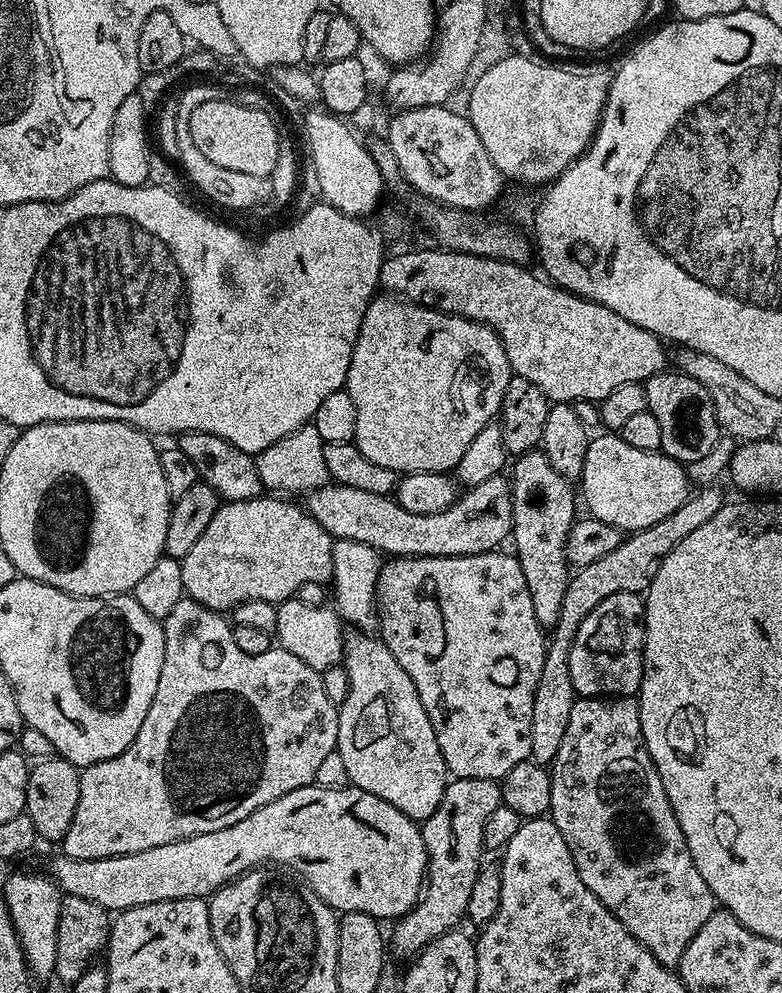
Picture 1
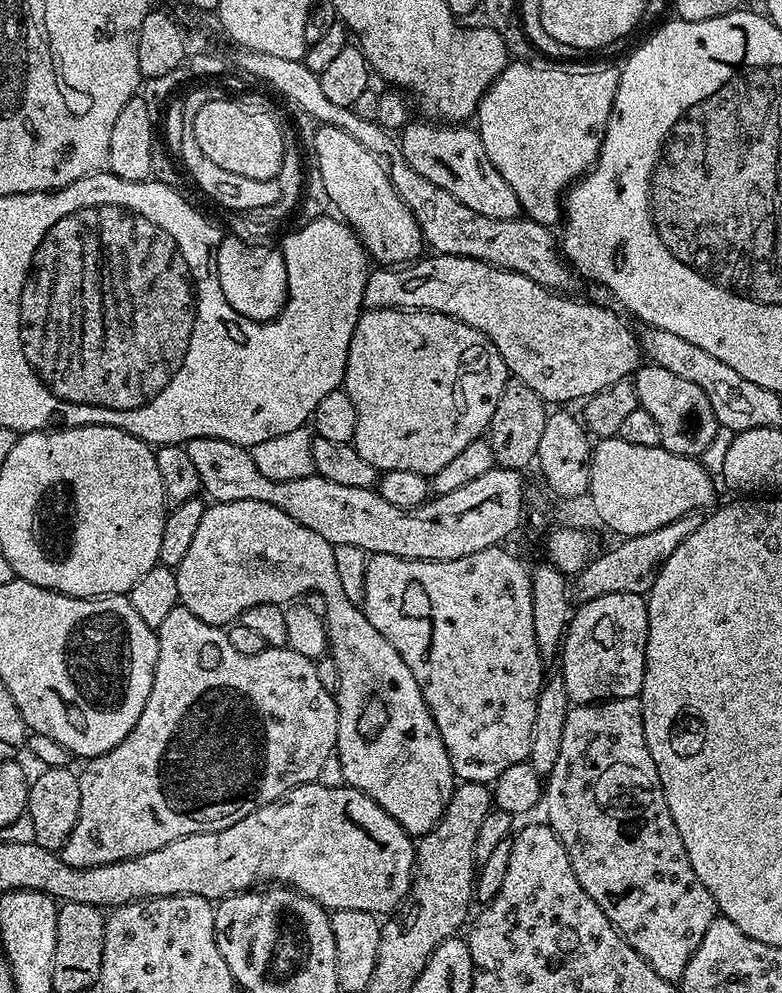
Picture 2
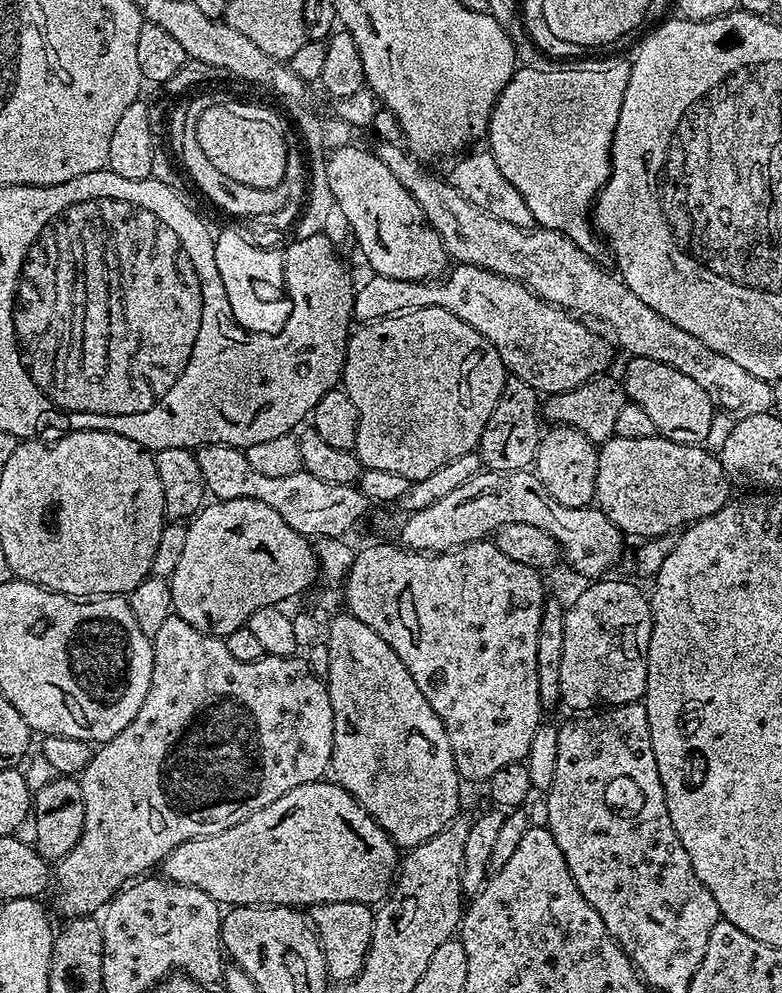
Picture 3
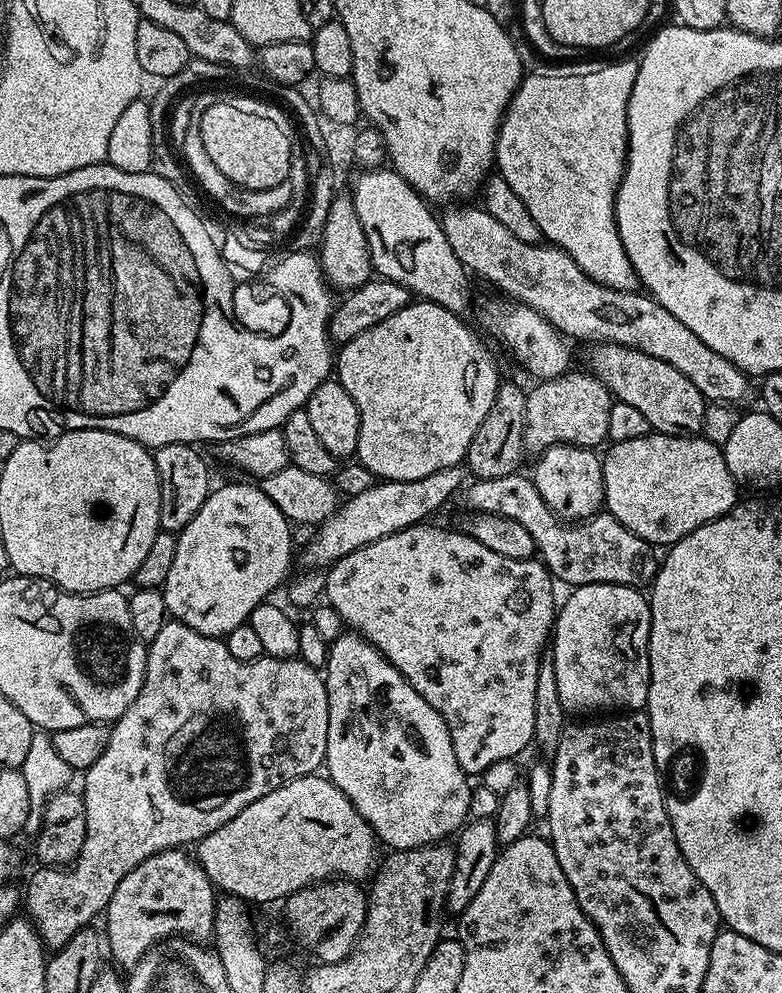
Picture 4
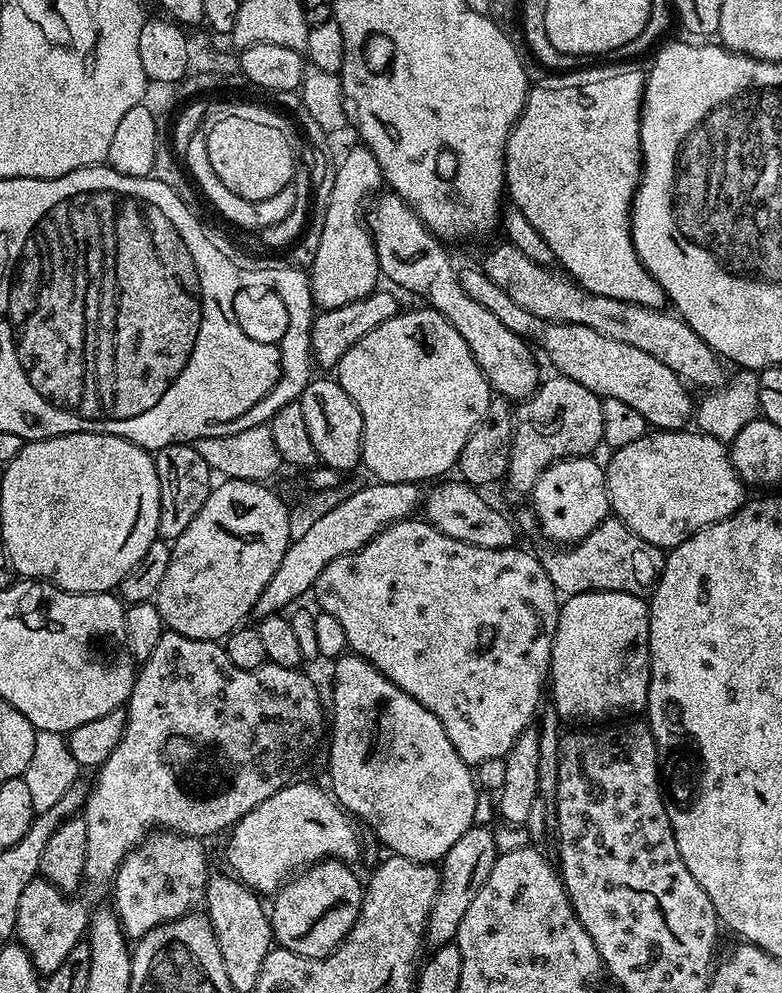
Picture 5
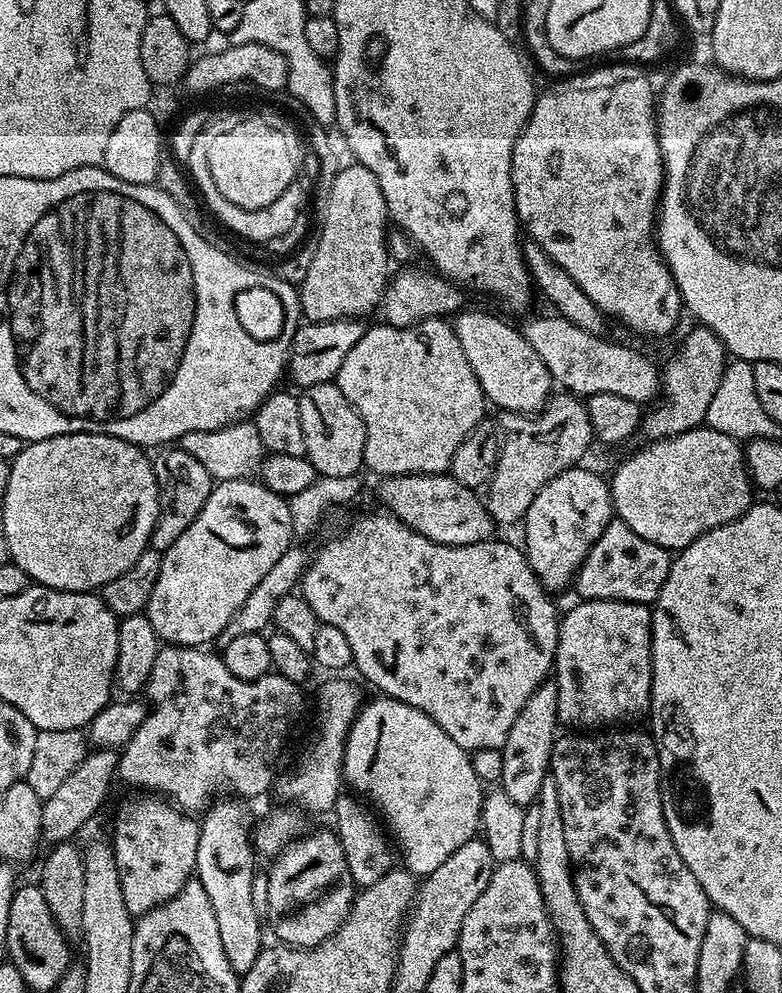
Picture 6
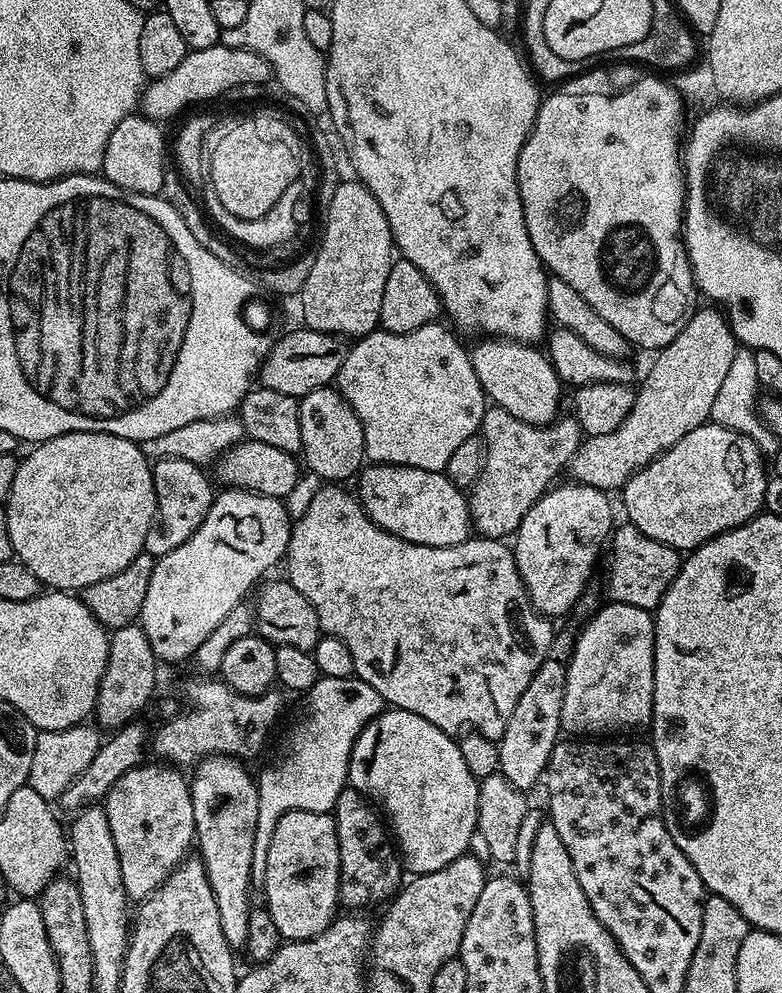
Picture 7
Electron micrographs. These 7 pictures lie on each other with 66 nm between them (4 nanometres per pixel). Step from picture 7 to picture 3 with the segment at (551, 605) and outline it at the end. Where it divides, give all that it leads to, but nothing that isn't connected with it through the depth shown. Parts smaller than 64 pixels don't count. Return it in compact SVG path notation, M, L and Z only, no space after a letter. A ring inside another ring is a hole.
M552 426L541 435L536 451L534 471L536 477L546 486L546 490L562 506L587 508L596 495L596 475L598 474L598 448L584 432L577 428Z

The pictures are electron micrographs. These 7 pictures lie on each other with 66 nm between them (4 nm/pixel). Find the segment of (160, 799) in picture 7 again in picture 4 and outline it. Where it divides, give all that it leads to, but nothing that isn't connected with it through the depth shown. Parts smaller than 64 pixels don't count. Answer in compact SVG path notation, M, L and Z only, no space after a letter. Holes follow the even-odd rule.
M168 848L164 852L154 854L146 858L122 882L118 882L118 890L110 898L106 909L108 916L108 936L106 932L106 948L112 951L112 956L121 964L119 967L124 970L131 970L136 967L136 963L144 957L156 944L164 940L170 940L173 936L184 936L191 934L196 938L206 938L212 936L212 923L216 913L216 901L218 899L217 889L210 882L210 878L202 870L200 861L188 856L187 851L180 848Z

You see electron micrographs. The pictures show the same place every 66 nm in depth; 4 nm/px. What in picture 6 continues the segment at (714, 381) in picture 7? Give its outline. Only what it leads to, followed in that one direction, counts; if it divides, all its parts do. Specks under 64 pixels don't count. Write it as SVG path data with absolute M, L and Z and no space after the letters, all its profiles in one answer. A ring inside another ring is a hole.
M695 327L685 334L680 349L669 358L668 365L663 365L662 395L655 407L648 410L653 412L643 413L642 432L648 435L649 441L667 440L669 436L701 427L706 418L706 409L714 398L714 390L718 390L718 382L722 382L726 363L724 343L708 328Z

